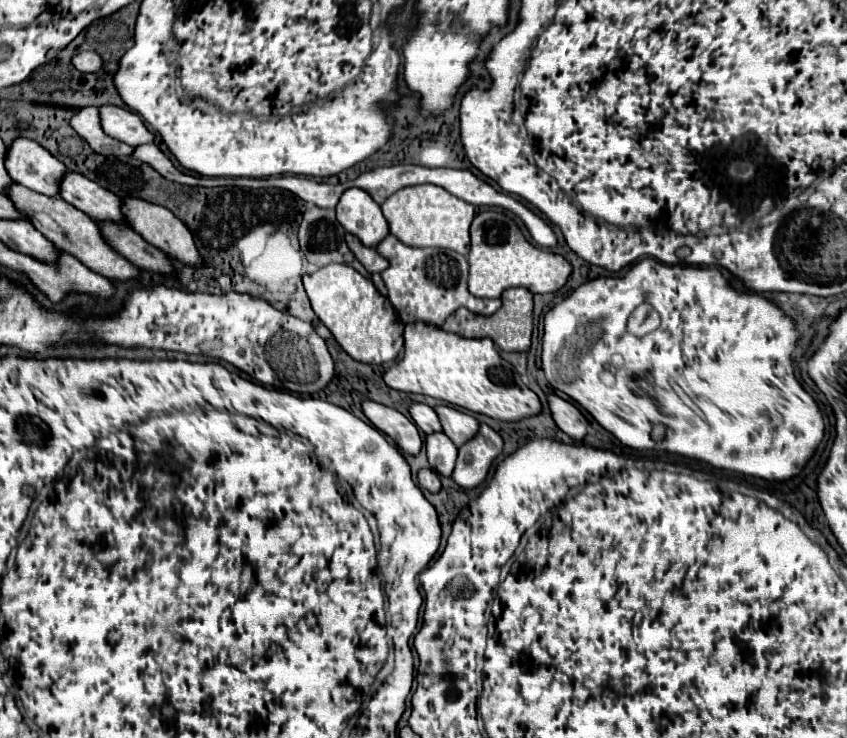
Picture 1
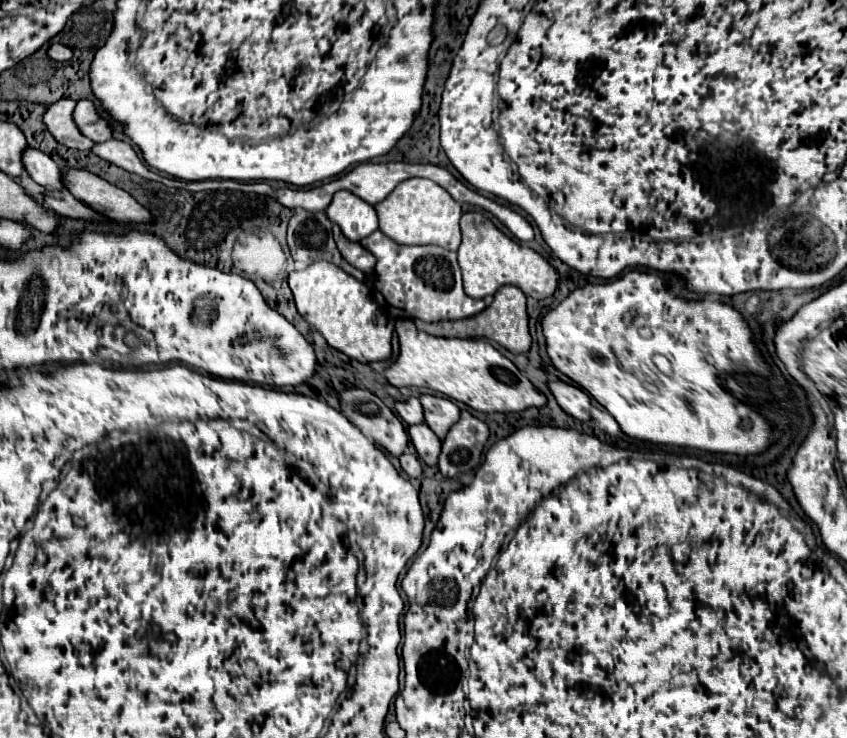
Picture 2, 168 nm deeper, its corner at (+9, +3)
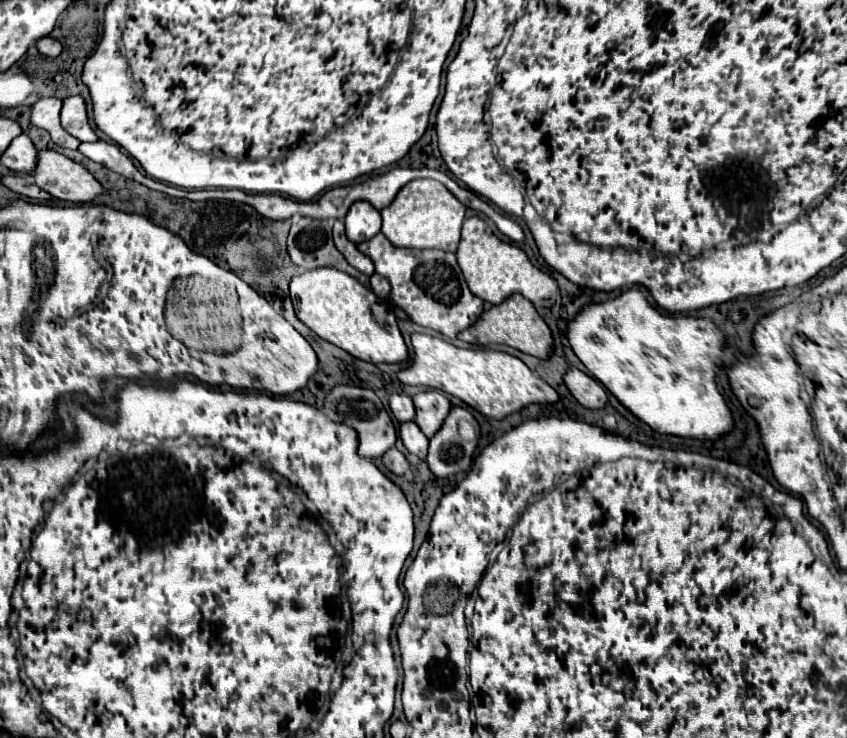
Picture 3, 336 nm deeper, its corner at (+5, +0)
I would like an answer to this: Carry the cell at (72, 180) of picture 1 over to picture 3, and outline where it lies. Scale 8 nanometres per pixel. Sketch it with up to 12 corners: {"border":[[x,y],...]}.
{"border":[[17,136],[1,154],[13,172],[33,174],[37,148],[29,136]]}

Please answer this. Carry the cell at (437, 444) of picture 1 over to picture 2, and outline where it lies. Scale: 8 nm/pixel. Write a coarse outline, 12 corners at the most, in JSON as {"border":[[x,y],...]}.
{"border":[[419,423],[409,427],[417,455],[427,465],[437,465],[441,441]]}

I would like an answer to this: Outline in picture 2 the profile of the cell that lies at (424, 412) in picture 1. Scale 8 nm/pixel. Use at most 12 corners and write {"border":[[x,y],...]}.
{"border":[[417,397],[397,401],[395,409],[407,425],[423,423]]}

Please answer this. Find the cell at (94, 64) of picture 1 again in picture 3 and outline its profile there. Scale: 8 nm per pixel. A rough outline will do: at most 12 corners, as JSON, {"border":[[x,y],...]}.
{"border":[[51,36],[35,42],[41,54],[55,56],[61,54],[61,44]]}

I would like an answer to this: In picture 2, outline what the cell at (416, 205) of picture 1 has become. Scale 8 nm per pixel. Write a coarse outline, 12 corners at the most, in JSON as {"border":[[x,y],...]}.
{"border":[[429,179],[375,205],[401,245],[459,249],[461,205]]}

